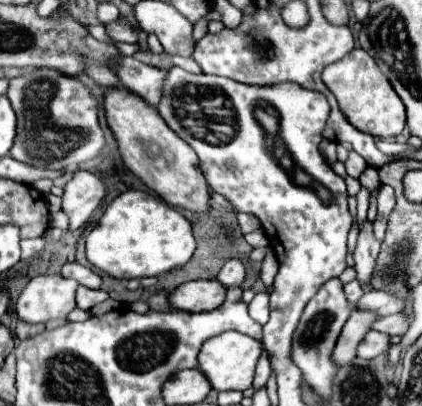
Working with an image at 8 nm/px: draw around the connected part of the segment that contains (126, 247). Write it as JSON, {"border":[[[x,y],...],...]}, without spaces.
{"border":[[[126,191],[118,195],[100,217],[98,225],[86,239],[88,261],[116,277],[116,279],[142,279],[168,273],[184,267],[196,249],[190,221],[168,207],[162,199],[146,191]]]}

